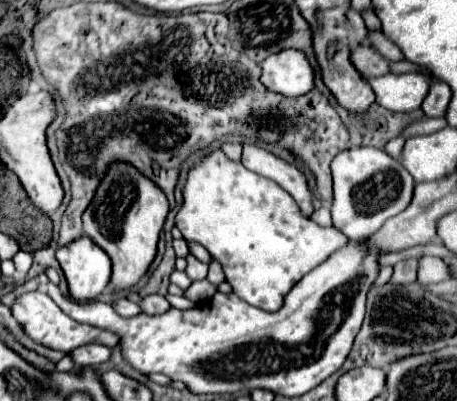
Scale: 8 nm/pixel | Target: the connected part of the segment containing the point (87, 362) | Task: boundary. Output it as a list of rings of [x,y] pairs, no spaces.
[[[85,344],[75,348],[73,352],[69,352],[71,360],[75,362],[75,366],[93,366],[93,364],[101,364],[107,362],[107,358],[111,356],[111,348],[101,346],[101,344]]]

